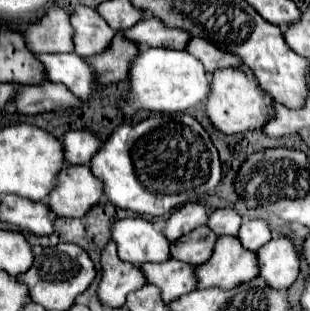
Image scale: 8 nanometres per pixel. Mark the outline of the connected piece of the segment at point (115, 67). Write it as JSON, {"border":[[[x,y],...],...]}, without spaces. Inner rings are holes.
{"border":[[[118,32],[106,52],[86,60],[98,72],[98,84],[104,88],[108,84],[128,80],[130,62],[134,60],[134,54],[138,54],[138,46],[134,46],[134,42],[126,42],[126,38],[122,38],[122,32]]]}

